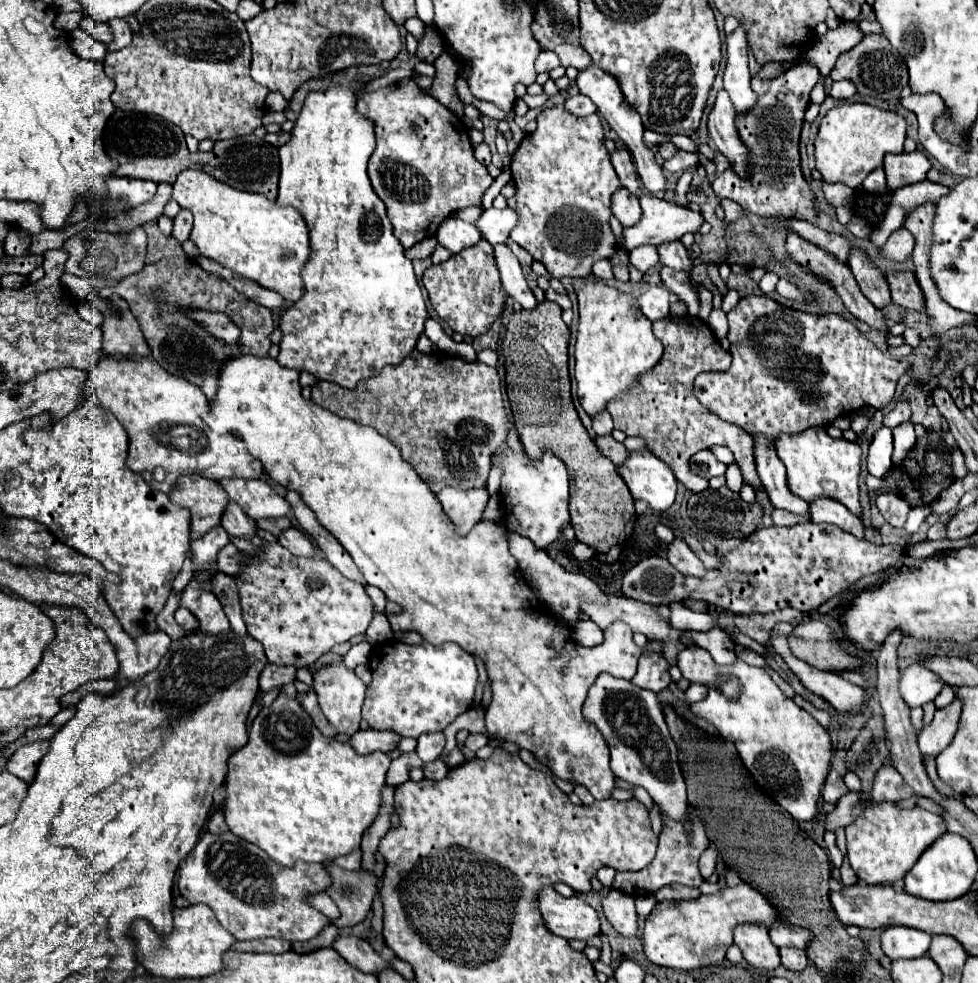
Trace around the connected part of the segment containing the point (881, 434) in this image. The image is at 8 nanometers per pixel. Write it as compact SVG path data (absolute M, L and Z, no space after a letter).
M881 427L879 431L875 431L875 437L869 445L869 455L867 455L867 469L873 477L883 479L887 475L887 471L893 467L891 451L893 451L891 429Z

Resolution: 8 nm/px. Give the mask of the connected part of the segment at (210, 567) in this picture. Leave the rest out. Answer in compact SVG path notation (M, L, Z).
M215 527L207 531L203 537L191 541L191 553L193 553L193 565L195 565L193 579L199 581L205 591L211 591L211 583L219 573L217 555L227 543L229 543L229 537L223 527Z

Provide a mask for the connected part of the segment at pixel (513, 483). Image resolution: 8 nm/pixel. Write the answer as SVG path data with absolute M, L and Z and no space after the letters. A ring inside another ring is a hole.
M507 447L497 459L501 467L501 499L505 503L505 527L527 537L539 549L547 549L557 543L563 527L569 523L569 475L565 463L551 451L543 453L541 459L531 459L523 449L515 451Z

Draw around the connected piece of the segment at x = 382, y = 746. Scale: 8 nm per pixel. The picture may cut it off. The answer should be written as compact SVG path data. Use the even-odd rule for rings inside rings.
M367 729L367 731L357 731L355 735L351 735L349 745L359 755L369 755L369 753L375 753L375 751L389 753L389 751L393 751L397 747L399 739L401 737L397 733L391 733L391 731L373 731L373 729Z

